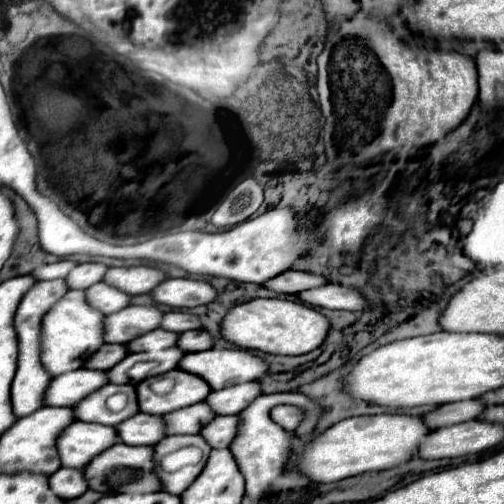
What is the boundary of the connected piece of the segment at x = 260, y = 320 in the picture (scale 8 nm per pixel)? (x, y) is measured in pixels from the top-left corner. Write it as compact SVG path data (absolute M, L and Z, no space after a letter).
M252 299L234 305L222 319L220 333L226 341L248 351L262 351L270 355L304 355L322 345L328 333L328 319L304 303L284 299Z

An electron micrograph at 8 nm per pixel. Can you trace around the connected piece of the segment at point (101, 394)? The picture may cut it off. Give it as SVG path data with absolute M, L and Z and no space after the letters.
M104 385L72 405L74 419L100 425L118 425L138 413L134 385Z

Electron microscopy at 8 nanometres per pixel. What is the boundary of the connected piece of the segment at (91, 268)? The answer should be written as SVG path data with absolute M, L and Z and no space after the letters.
M82 263L76 265L66 277L66 285L68 289L88 289L90 285L102 281L102 273L106 273L106 265L102 263Z

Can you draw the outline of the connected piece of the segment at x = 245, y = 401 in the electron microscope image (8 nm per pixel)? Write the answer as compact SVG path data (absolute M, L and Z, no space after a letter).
M242 383L242 385L234 385L230 389L220 389L220 391L210 391L208 397L204 399L210 409L218 415L222 411L222 415L238 415L242 409L246 409L246 405L250 405L250 401L254 401L254 397L258 397L262 391L258 389L258 383Z

